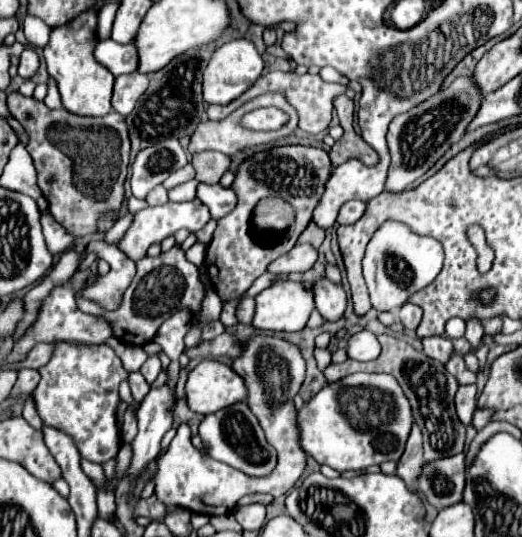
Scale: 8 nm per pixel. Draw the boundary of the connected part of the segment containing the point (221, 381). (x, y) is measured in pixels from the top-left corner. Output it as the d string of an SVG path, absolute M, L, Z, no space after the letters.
M203 359L187 379L187 405L191 411L209 415L247 399L245 381L225 363Z

